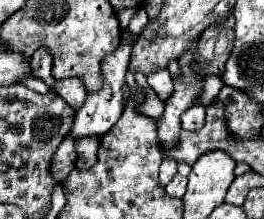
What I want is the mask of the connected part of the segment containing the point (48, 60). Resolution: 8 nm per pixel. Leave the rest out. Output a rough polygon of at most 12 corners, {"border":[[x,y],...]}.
{"border":[[48,50],[32,54],[34,78],[42,78],[54,86],[56,78],[52,70],[52,54]]}

